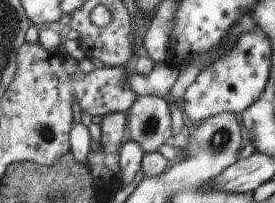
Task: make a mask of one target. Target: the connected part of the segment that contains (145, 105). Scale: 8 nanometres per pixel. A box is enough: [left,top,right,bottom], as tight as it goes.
[125,97,172,154]

